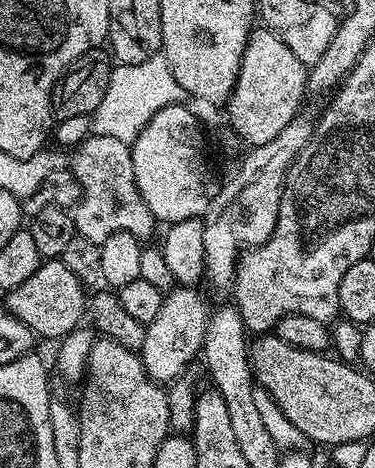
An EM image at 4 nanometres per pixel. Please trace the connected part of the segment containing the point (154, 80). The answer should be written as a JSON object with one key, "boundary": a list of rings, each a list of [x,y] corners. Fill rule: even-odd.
{"boundary":[[[155,55],[135,65],[115,64],[110,70],[108,91],[104,91],[100,107],[90,117],[93,136],[108,135],[111,139],[133,143],[156,111],[179,104],[183,97],[180,83],[176,83],[176,75],[172,75],[165,56]]]}

